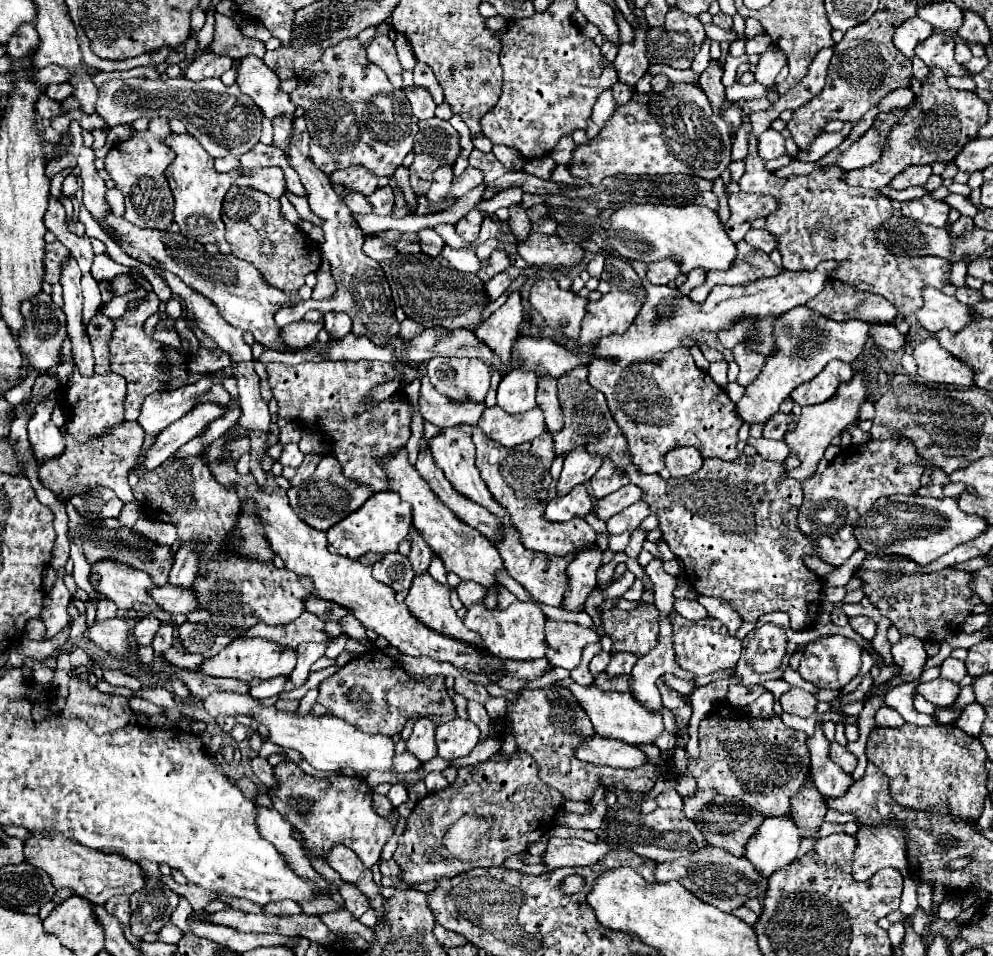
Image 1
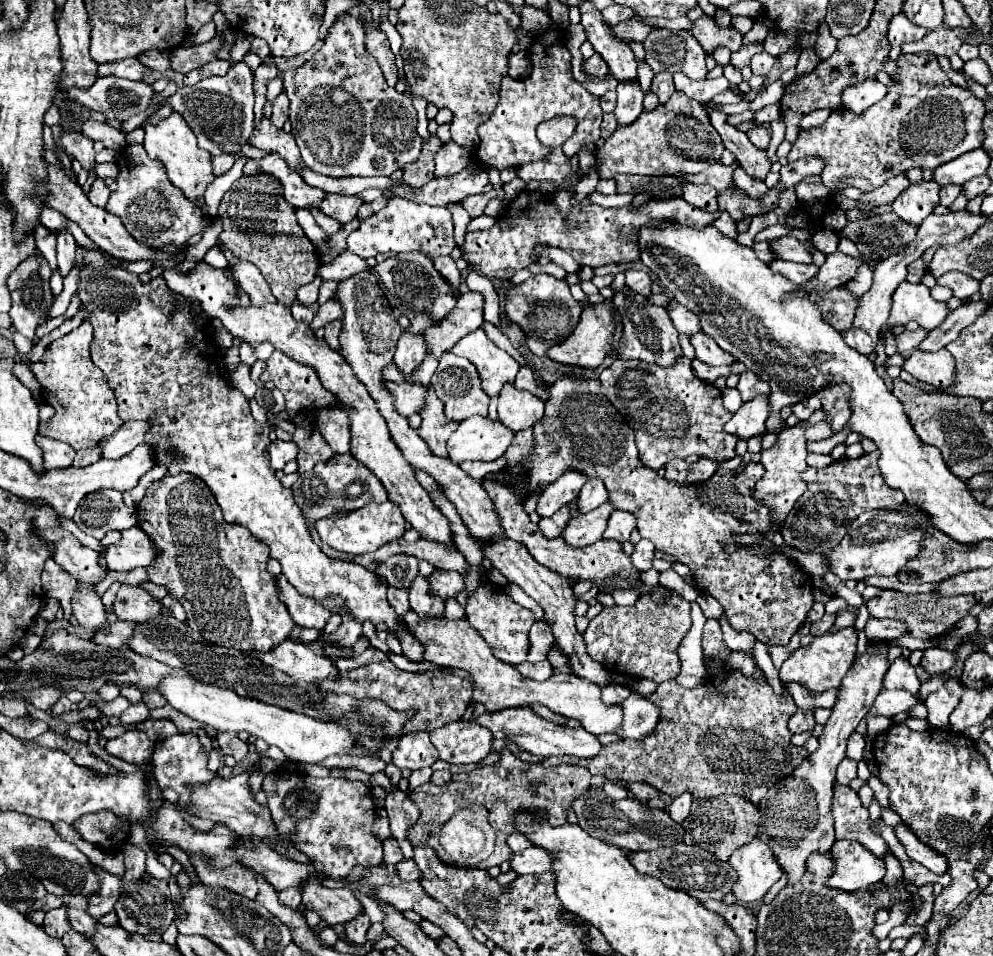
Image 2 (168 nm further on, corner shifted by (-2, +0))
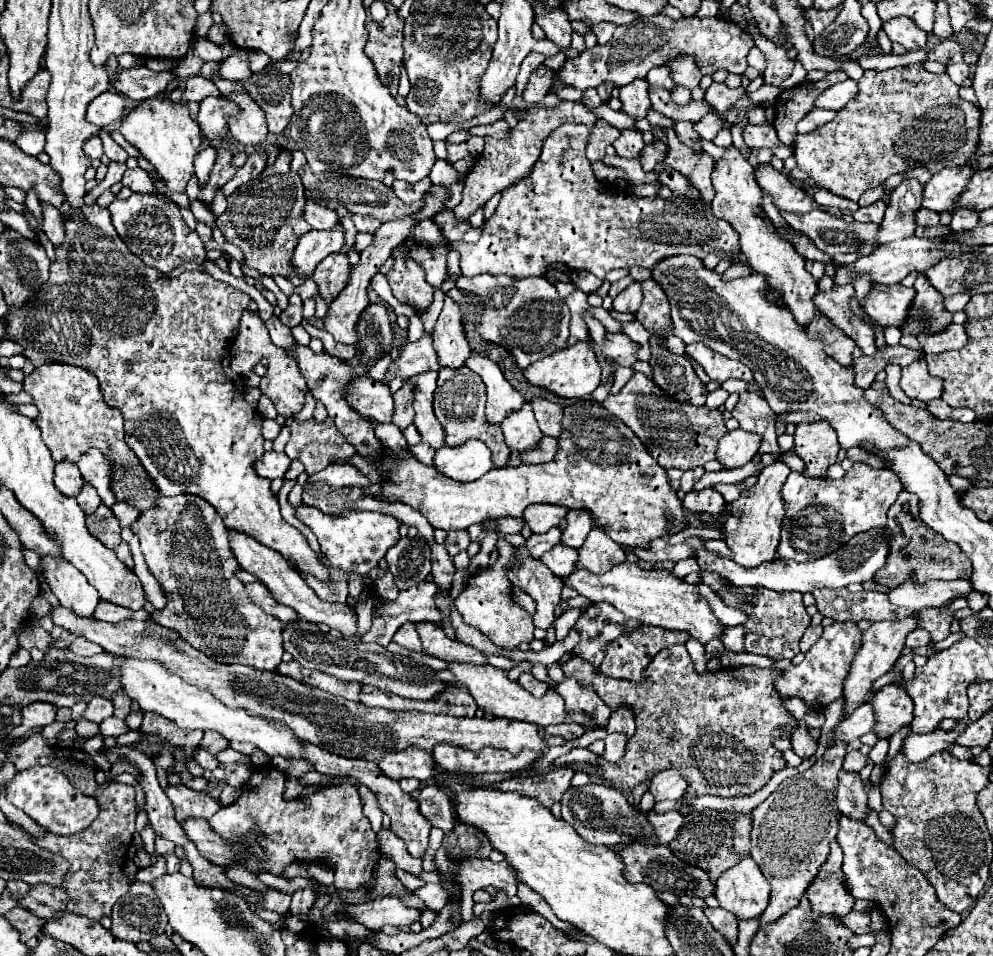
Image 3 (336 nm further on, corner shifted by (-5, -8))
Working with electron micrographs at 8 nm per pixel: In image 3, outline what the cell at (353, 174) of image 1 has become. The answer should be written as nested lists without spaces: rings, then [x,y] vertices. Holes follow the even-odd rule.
[[[337,227],[335,231],[309,231],[305,233],[295,251],[293,251],[293,267],[297,267],[297,273],[305,275],[309,279],[315,271],[315,267],[331,253],[341,251],[343,247],[343,227]]]

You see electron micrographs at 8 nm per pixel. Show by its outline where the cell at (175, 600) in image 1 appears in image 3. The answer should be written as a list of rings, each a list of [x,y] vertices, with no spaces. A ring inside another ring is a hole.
[[[99,601],[97,603],[97,611],[93,613],[97,619],[101,621],[109,621],[109,623],[117,623],[117,621],[123,621],[123,619],[129,619],[133,611],[125,609],[125,607],[117,607],[113,603],[107,603],[107,601]]]

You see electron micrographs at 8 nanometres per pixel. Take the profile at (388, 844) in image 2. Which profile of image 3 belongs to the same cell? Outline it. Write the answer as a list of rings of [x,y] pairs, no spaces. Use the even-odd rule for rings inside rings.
[[[401,869],[397,870],[396,876],[402,882],[405,887],[405,891],[407,891],[409,895],[413,895],[418,888],[425,885],[425,882],[419,877],[413,877],[413,875]]]

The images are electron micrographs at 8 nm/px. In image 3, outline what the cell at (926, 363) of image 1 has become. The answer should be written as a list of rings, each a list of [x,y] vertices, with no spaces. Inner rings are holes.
[[[913,361],[911,365],[901,369],[901,389],[911,399],[931,401],[941,397],[943,383],[937,377],[931,377],[925,361]]]

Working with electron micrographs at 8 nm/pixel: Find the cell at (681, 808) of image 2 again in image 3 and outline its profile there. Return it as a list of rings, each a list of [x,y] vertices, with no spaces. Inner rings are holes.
[[[649,811],[647,813],[647,819],[649,823],[653,823],[653,829],[655,829],[655,839],[645,843],[645,845],[667,845],[669,841],[675,839],[677,835],[677,829],[681,827],[683,823],[683,817],[677,813],[677,811],[669,811],[669,813],[657,813],[657,811]]]

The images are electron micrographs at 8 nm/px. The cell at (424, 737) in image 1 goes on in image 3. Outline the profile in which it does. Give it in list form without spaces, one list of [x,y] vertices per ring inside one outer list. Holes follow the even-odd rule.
[[[407,747],[397,753],[385,753],[379,761],[377,767],[381,769],[383,775],[389,775],[389,779],[405,779],[405,777],[415,777],[419,781],[431,779],[433,775],[433,755],[419,749],[419,747]]]

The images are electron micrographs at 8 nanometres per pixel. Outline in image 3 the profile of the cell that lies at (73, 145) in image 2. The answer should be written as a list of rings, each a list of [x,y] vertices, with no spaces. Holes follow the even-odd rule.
[[[93,135],[87,143],[85,143],[85,153],[89,159],[99,159],[103,155],[103,143],[99,139],[99,135]]]

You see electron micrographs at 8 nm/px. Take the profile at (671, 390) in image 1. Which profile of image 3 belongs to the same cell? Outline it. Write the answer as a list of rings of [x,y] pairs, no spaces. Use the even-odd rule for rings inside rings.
[[[635,373],[633,379],[617,395],[609,395],[603,407],[621,419],[641,439],[641,443],[657,459],[657,463],[661,463],[663,469],[677,467],[681,471],[687,471],[693,467],[703,467],[707,461],[715,459],[717,443],[721,435],[727,433],[721,411],[679,403],[667,397],[643,373]]]

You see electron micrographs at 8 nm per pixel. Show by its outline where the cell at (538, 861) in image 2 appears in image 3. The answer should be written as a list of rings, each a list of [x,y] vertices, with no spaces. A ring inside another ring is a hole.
[[[439,847],[435,853],[435,869],[441,873],[447,873],[453,877],[453,881],[459,883],[463,903],[461,903],[461,919],[469,922],[474,919],[473,915],[473,893],[477,889],[495,887],[497,891],[505,891],[507,897],[513,897],[517,891],[517,881],[515,881],[515,871],[503,861],[503,863],[493,863],[489,859],[461,859],[453,861],[445,847]]]

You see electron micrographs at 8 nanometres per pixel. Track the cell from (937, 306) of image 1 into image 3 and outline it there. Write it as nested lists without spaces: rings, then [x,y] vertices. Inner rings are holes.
[[[871,285],[871,293],[861,301],[863,311],[881,327],[899,327],[907,319],[909,305],[915,297],[913,287],[897,285]]]

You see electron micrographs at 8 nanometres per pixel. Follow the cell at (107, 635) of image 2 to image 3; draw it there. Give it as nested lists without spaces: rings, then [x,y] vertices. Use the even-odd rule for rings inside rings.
[[[77,637],[67,649],[73,651],[75,655],[81,655],[81,657],[89,657],[89,655],[101,653],[101,647],[97,647],[95,643],[89,643],[87,639],[81,639],[81,637]]]

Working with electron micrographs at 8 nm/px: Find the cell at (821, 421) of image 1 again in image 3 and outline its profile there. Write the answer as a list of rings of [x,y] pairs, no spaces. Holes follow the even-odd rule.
[[[775,461],[773,465],[765,467],[757,475],[757,483],[753,487],[743,489],[739,499],[725,505],[725,509],[729,509],[725,517],[725,533],[727,533],[725,543],[733,553],[731,561],[743,567],[757,567],[777,557],[779,531],[785,519],[785,505],[781,501],[781,485],[785,483],[789,473],[791,469],[783,461]]]

